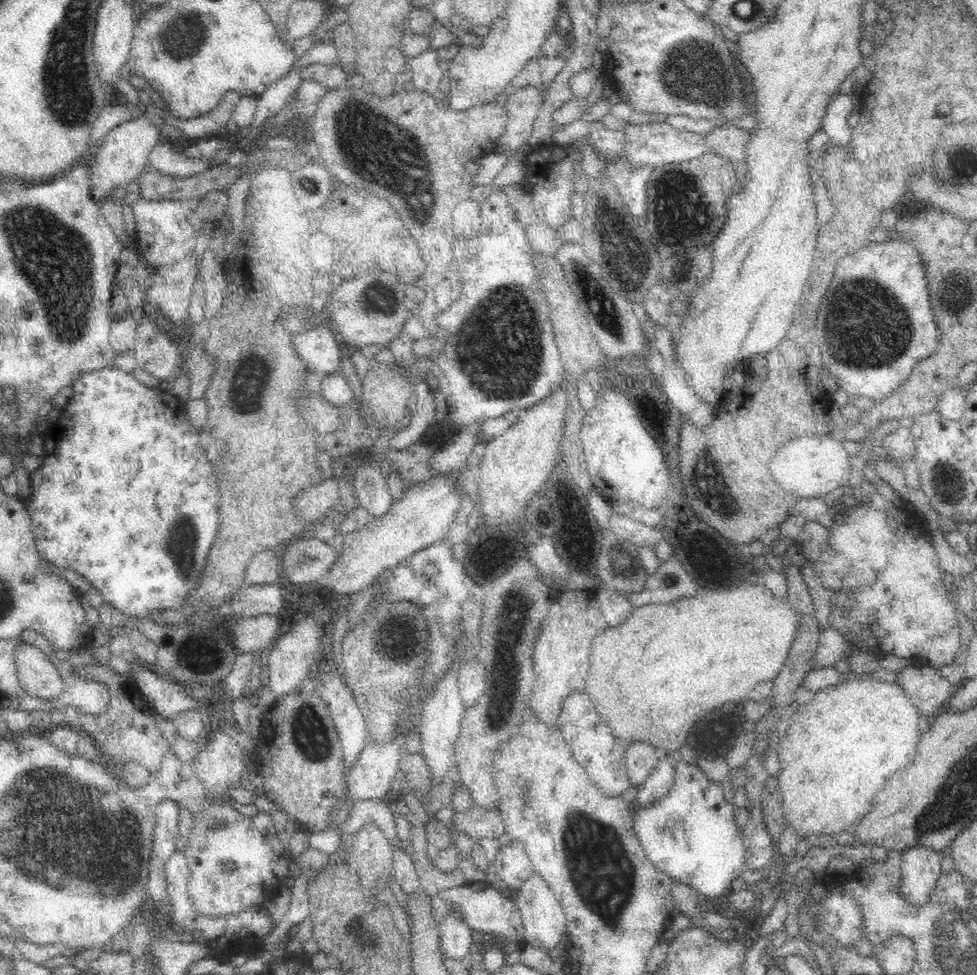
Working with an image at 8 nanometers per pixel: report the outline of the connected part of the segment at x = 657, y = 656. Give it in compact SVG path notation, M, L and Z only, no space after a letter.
M708 592L704 598L684 597L666 604L647 604L642 607L634 607L628 615L628 620L614 627L605 628L600 636L593 637L592 654L589 654L590 674L592 678L588 680L588 696L594 702L594 708L598 710L600 718L608 722L610 732L624 744L628 746L634 740L646 738L646 742L654 745L659 751L674 754L684 743L689 735L689 730L693 724L705 714L710 713L712 708L722 705L740 706L748 700L751 691L762 682L770 682L780 674L784 668L784 662L788 658L792 642L796 640L798 634L798 624L800 624L800 613L792 608L788 599L776 599L772 592Z

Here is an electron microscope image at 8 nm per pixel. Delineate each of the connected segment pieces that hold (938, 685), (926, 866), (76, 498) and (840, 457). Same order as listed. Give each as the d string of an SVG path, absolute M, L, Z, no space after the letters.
M926 664L903 668L899 671L897 684L920 709L924 719L945 709L952 694L952 683L938 674L938 669Z
M920 845L906 849L902 853L902 876L898 891L913 908L924 910L938 877L942 874L940 857L943 854Z
M116 366L88 372L78 377L70 386L71 398L62 408L62 414L56 422L50 424L44 434L45 455L37 470L32 471L32 498L30 498L30 513L32 534L36 550L40 558L53 564L60 571L72 570L86 578L95 589L100 591L103 602L107 602L126 616L139 620L149 620L158 610L177 610L187 606L186 598L192 594L203 578L206 566L206 556L214 544L221 524L221 514L218 514L218 504L221 504L220 489L215 476L215 466L208 461L204 448L200 445L199 431L188 422L184 402L178 400L176 409L170 408L162 401L166 387L151 387L136 380L133 373L124 372Z
M838 435L835 440L832 440L830 436L814 436L814 438L798 438L790 444L790 450L788 450L788 444L776 454L776 458L772 460L772 478L778 482L778 486L786 492L796 495L798 499L825 499L836 488L842 488L848 484L848 478L852 472L852 460L848 457L843 444L840 442L841 435Z

